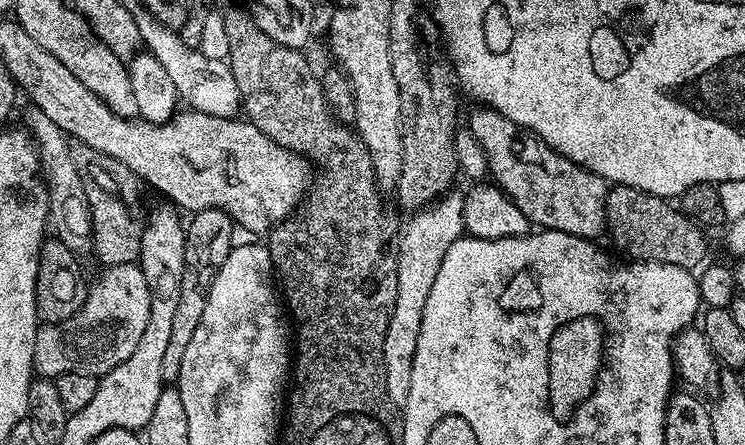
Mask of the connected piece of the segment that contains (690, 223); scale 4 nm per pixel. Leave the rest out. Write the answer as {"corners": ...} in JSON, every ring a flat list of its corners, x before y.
{"corners":[[614,184,608,190,606,214,607,235,612,235,613,242,625,248,632,260,656,260,660,264,673,264,689,270,699,269,705,263,708,240,700,229,703,227,684,215,671,199,651,196,634,186]]}

